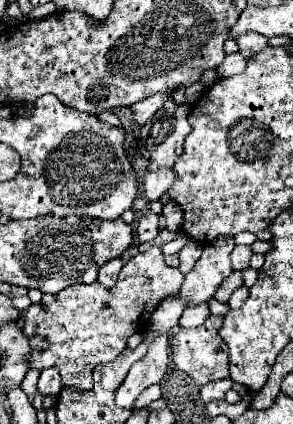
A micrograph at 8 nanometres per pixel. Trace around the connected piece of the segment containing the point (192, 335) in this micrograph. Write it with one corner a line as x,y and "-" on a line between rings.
210,314
202,326
196,328
180,328
172,340
170,340
170,350
172,350
172,360
178,370
186,372
198,386
212,382
212,380
224,380
230,378
230,358
228,358
228,346
220,338
218,330
222,326
224,318

